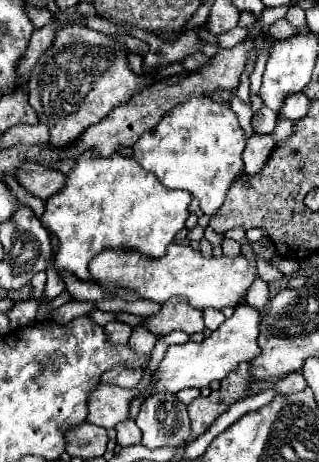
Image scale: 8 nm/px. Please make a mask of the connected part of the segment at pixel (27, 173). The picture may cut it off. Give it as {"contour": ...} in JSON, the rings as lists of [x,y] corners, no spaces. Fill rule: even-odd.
{"contour":[[[26,162],[22,170],[18,170],[18,182],[22,188],[26,188],[32,196],[48,200],[52,194],[56,194],[64,186],[64,174],[54,168],[44,168],[34,162]]]}

